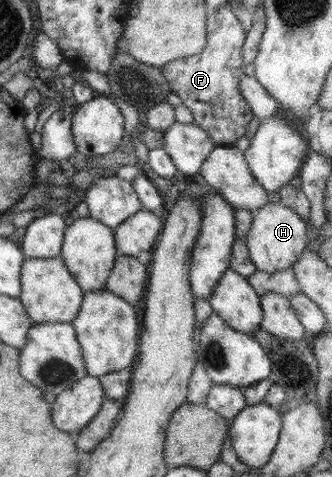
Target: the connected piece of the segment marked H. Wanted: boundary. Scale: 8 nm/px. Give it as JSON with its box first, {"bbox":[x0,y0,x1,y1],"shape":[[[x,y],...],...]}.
{"bbox":[244,203,310,274],"shape":[[[265,203],[253,215],[251,228],[244,242],[247,245],[251,262],[257,271],[269,274],[290,268],[310,244],[308,224],[288,206],[279,203]]]}

